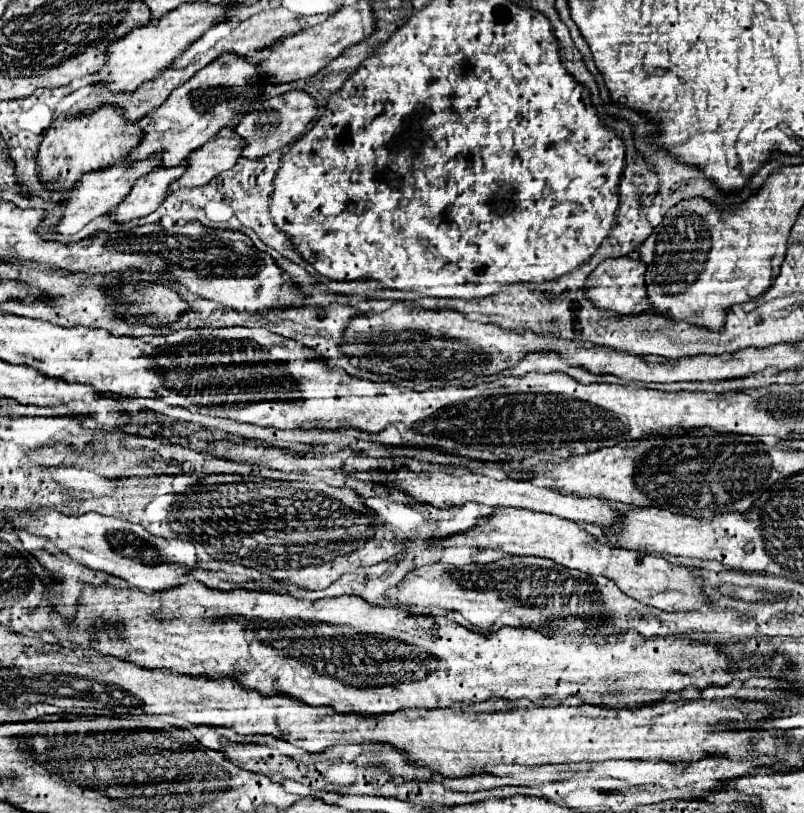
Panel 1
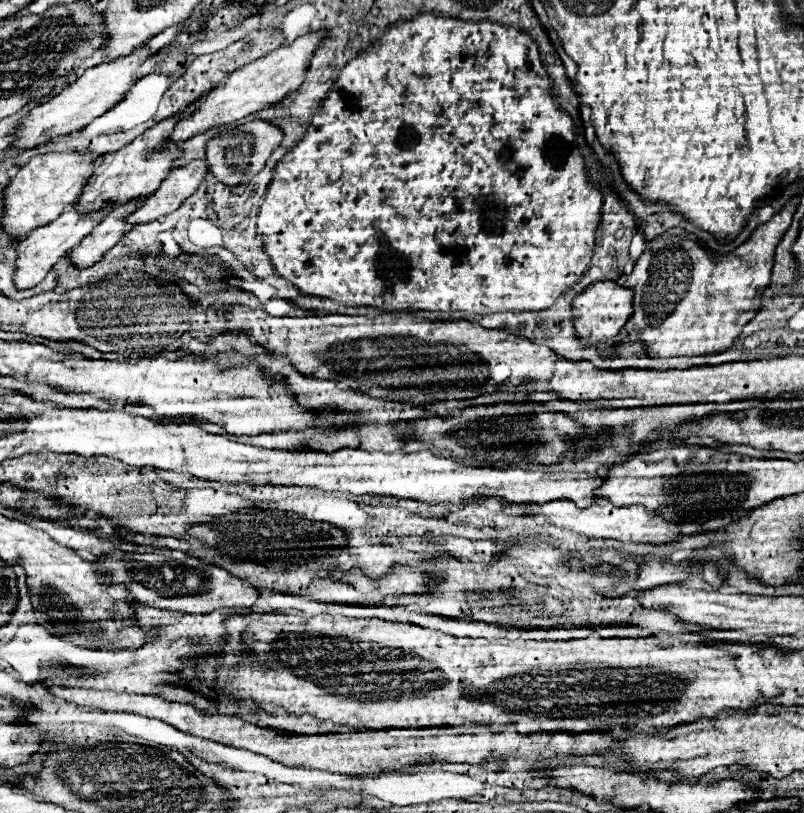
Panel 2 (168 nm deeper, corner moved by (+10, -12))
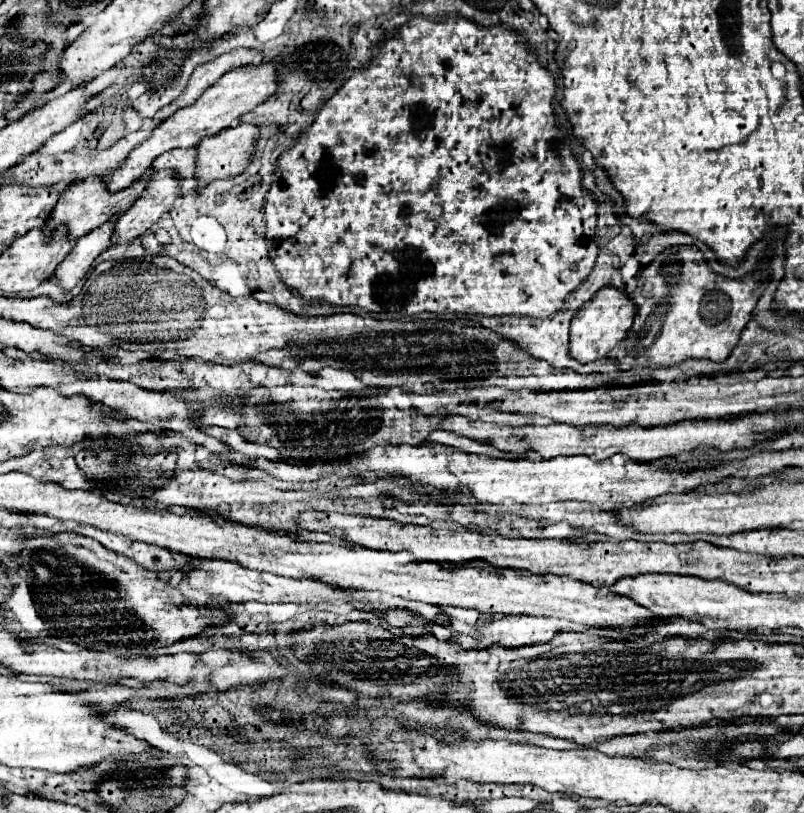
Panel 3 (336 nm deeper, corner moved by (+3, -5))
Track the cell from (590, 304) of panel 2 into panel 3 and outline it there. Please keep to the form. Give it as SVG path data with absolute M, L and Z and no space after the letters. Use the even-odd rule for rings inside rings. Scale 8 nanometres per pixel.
M617 287L599 289L593 295L593 299L589 299L581 309L575 311L575 315L571 319L571 347L569 347L571 357L575 357L581 363L589 363L589 361L607 357L607 353L631 329L635 313L637 313L637 307L627 293L623 293Z

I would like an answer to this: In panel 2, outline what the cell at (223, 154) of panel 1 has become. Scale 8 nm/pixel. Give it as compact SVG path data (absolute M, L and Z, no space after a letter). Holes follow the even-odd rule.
M194 160L186 166L172 168L170 176L166 176L158 192L150 194L146 202L126 218L126 222L148 224L162 216L172 214L188 196L192 196L192 192L204 180L206 174L208 170L206 170L204 160Z

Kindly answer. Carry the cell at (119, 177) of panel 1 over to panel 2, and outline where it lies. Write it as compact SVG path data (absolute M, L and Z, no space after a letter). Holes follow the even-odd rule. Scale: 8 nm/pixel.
M74 206L66 208L60 218L56 218L54 222L46 224L46 226L40 226L36 230L32 230L26 238L18 240L16 244L16 266L14 266L14 284L18 290L28 290L28 288L34 288L36 284L40 284L44 280L44 276L50 272L50 268L64 256L68 256L68 252L80 244L80 240L92 232L92 228L110 212L112 208L106 208L106 210L100 210L100 212L94 212L94 214L80 214L76 212Z

